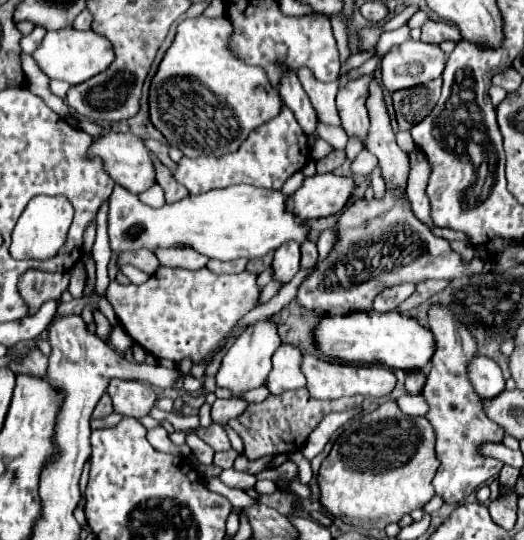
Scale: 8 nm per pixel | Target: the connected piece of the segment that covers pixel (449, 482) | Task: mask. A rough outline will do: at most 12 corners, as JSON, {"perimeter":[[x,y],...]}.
{"perimeter":[[430,307],[436,349],[422,389],[440,461],[432,485],[458,505],[500,473],[502,441],[466,377],[470,331]]}

